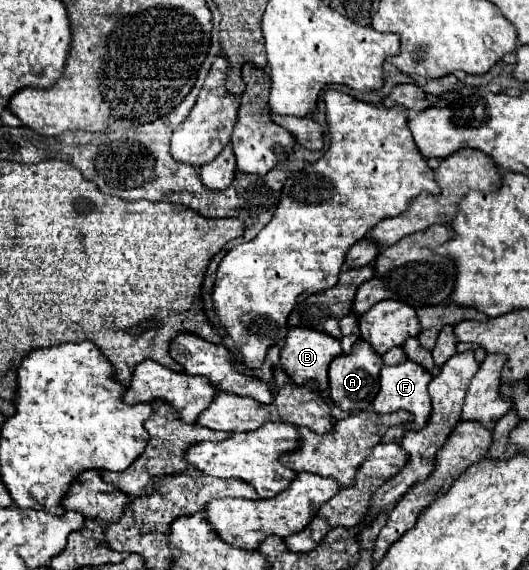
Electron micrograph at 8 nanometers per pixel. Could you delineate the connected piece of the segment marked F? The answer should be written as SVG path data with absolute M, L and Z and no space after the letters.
M407 360L399 366L385 366L381 370L381 390L373 402L373 408L375 410L401 410L405 408L407 412L411 412L415 416L415 420L411 424L403 424L403 426L395 426L391 428L387 434L385 434L385 442L399 442L403 432L407 432L409 428L415 428L415 430L421 430L427 420L429 420L429 414L431 414L431 398L429 398L429 392L427 392L427 384L431 382L431 374L421 368L419 364Z

